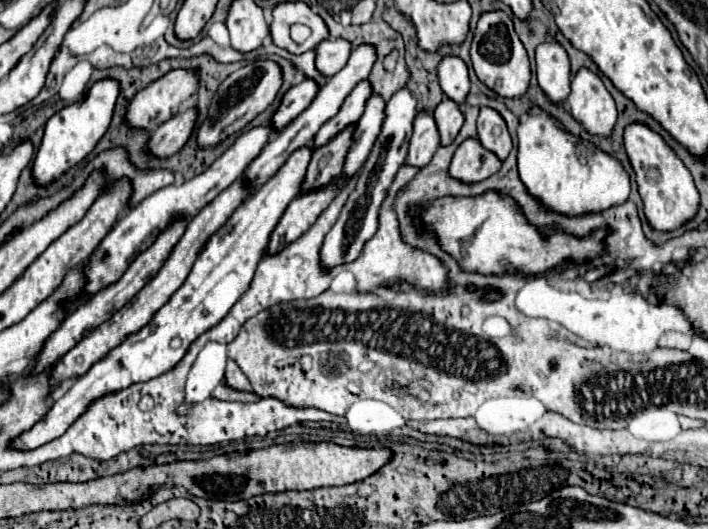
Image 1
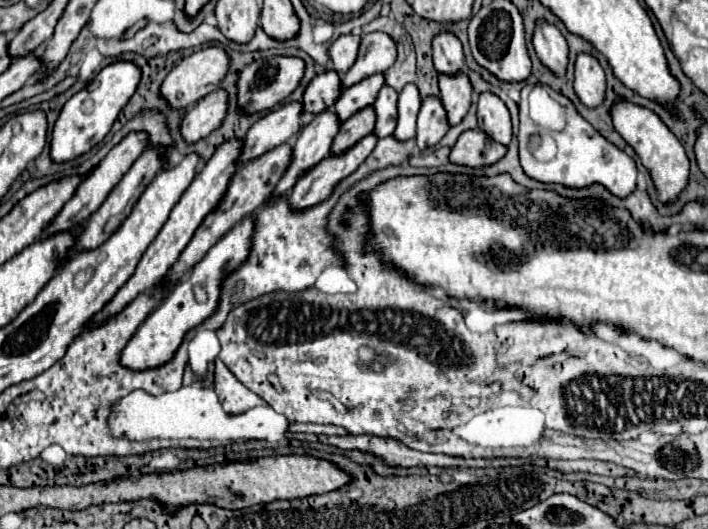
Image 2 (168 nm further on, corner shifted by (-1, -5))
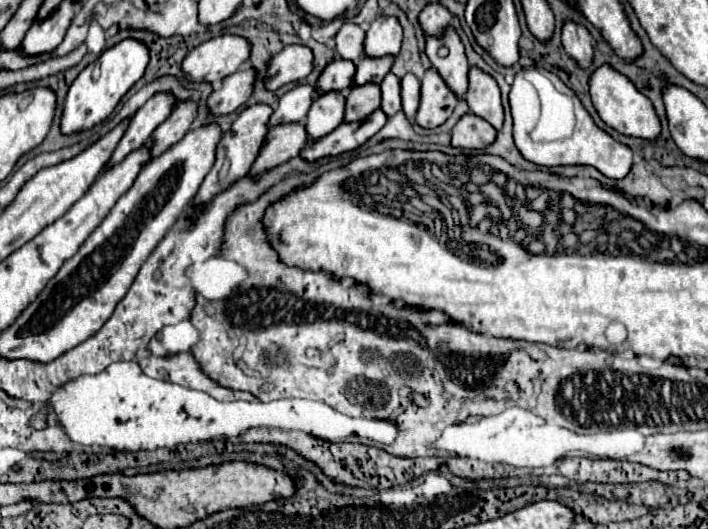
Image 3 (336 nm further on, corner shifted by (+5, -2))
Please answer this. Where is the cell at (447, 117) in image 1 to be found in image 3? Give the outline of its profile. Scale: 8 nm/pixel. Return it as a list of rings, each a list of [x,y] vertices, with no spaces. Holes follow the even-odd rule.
[[[447,26],[441,36],[425,36],[425,42],[427,42],[425,54],[431,60],[433,68],[443,76],[443,80],[449,84],[449,88],[457,96],[461,96],[467,90],[469,64],[467,64],[467,56],[465,56],[465,46],[463,46],[457,30],[453,26]],[[443,44],[449,48],[447,58],[437,56],[437,50]]]

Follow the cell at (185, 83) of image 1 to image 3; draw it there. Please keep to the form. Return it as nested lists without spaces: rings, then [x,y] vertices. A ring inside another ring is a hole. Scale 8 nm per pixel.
[[[223,34],[195,46],[183,60],[183,72],[189,80],[219,84],[241,66],[245,68],[249,64],[249,56],[249,40],[235,34]]]

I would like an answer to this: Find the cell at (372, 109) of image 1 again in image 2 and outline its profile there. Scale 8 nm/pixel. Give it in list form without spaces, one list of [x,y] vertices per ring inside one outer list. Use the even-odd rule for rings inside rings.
[[[383,87],[377,95],[377,101],[373,103],[375,107],[375,115],[377,115],[377,121],[375,121],[375,137],[383,139],[387,135],[393,135],[393,129],[395,129],[395,123],[397,123],[397,93],[391,89],[391,87]]]

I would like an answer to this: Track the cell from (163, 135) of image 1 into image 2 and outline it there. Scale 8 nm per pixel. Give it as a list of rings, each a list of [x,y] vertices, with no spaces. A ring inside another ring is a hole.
[[[217,89],[197,101],[181,119],[181,137],[187,143],[197,143],[199,139],[207,137],[213,129],[217,129],[227,111],[227,93]]]

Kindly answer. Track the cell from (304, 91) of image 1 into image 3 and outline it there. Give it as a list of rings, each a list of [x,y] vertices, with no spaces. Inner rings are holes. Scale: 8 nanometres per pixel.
[[[335,58],[321,74],[317,86],[319,86],[319,94],[323,92],[331,92],[331,90],[345,90],[351,86],[353,76],[355,76],[355,64],[351,60],[341,60]]]

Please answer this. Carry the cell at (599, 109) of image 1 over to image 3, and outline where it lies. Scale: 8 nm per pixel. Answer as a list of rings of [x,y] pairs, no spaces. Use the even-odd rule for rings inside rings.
[[[573,20],[563,22],[561,42],[565,52],[575,58],[581,66],[589,66],[593,58],[593,46],[591,46],[591,34],[585,26],[575,24]]]

